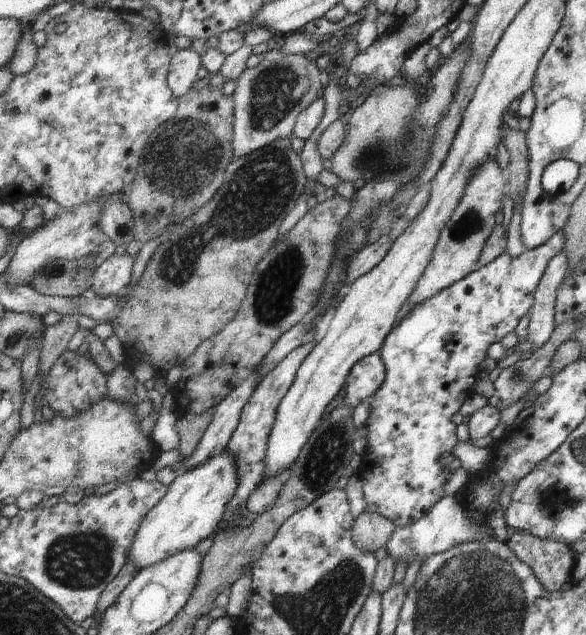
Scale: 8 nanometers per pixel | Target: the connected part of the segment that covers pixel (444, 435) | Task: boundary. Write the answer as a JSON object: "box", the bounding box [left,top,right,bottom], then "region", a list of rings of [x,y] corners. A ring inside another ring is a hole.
{"box":[357,229,564,526],"region":[[[562,229],[554,233],[543,245],[536,248],[526,250],[517,257],[511,257],[504,251],[501,255],[498,255],[493,261],[486,263],[480,268],[476,268],[471,273],[462,277],[459,281],[453,282],[451,285],[441,289],[437,293],[434,293],[429,299],[423,300],[421,304],[413,305],[409,309],[403,311],[400,317],[395,323],[395,327],[388,333],[383,345],[377,351],[381,361],[384,365],[384,378],[381,385],[371,394],[372,399],[369,402],[369,413],[365,420],[363,427],[366,429],[365,437],[367,438],[367,444],[364,447],[364,451],[367,451],[369,455],[365,455],[365,469],[367,471],[359,471],[357,475],[362,479],[362,494],[364,497],[364,511],[367,513],[377,513],[381,517],[389,518],[392,524],[396,526],[404,526],[411,522],[420,520],[428,511],[444,496],[444,488],[446,487],[447,477],[443,476],[443,465],[440,463],[439,458],[445,453],[450,453],[453,446],[458,441],[455,437],[455,424],[451,422],[451,415],[457,413],[459,406],[467,397],[473,392],[475,380],[478,377],[479,363],[485,359],[485,351],[491,343],[498,342],[503,339],[507,333],[511,333],[515,329],[515,325],[519,323],[519,319],[530,310],[533,301],[533,292],[537,287],[537,282],[541,279],[541,275],[545,271],[548,261],[559,252],[562,251],[562,245],[564,244],[564,237]]]}

